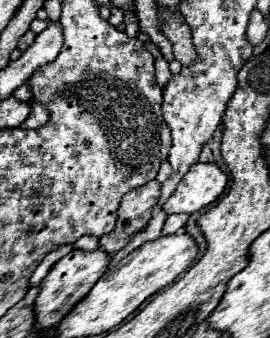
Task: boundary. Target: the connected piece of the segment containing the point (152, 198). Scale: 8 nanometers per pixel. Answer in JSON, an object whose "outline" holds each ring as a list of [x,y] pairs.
{"outline":[[[150,181],[150,183],[130,191],[128,195],[124,195],[120,209],[118,209],[116,231],[112,231],[112,235],[100,239],[100,249],[114,255],[130,241],[128,237],[144,231],[152,217],[152,207],[158,203],[158,199],[160,199],[158,181]]]}

